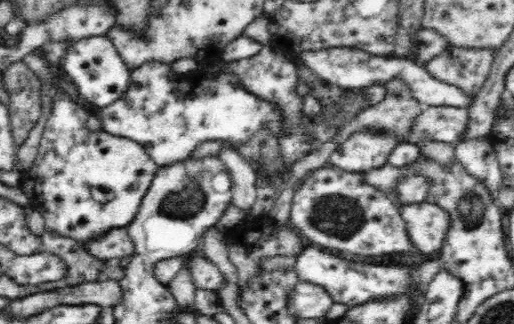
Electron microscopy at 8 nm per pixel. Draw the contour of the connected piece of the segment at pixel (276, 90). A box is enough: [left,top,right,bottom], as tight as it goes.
[207,44,321,172]

